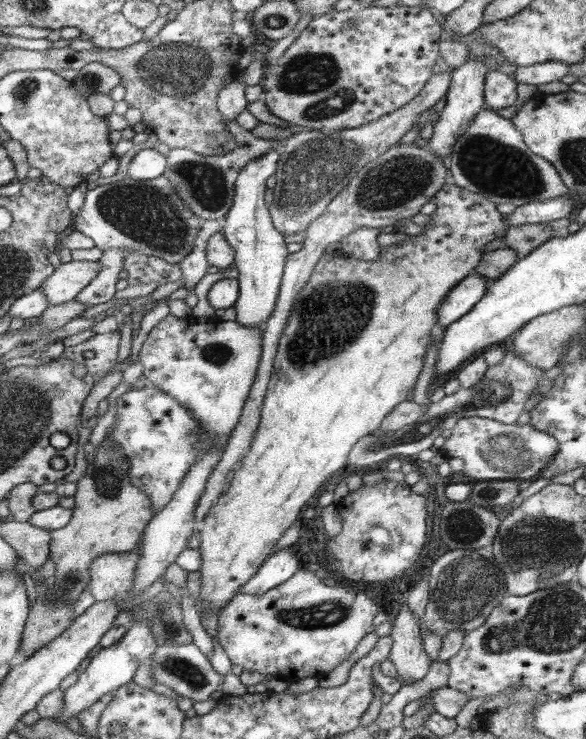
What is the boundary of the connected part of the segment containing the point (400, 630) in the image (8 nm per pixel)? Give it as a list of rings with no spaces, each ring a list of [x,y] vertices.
[[[406,602],[401,604],[400,611],[392,622],[390,636],[393,645],[389,659],[394,663],[396,675],[402,684],[424,678],[434,661],[425,651],[421,625],[422,620],[418,620],[413,609]]]

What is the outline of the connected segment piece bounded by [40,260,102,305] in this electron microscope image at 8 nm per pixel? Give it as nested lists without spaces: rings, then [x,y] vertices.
[[[71,261],[59,265],[58,270],[46,282],[42,283],[40,290],[46,292],[50,305],[64,304],[77,298],[83,288],[93,282],[102,264],[100,262]]]

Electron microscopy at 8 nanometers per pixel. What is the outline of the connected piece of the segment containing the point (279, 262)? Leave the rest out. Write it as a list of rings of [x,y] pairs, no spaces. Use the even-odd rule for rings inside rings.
[[[272,147],[270,151],[259,155],[241,169],[235,182],[232,208],[226,213],[226,224],[221,228],[224,239],[234,249],[234,264],[238,268],[238,280],[240,281],[240,298],[233,306],[236,310],[235,321],[244,324],[246,328],[260,328],[273,315],[276,310],[281,283],[284,279],[285,263],[288,262],[289,258],[287,244],[284,242],[284,234],[273,224],[273,218],[264,199],[267,189],[265,182],[277,171],[280,159],[279,147]]]

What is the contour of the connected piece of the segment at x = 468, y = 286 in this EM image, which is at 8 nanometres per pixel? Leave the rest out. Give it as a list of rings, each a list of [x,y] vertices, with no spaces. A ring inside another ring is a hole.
[[[474,272],[464,280],[460,280],[459,284],[452,287],[448,296],[442,300],[442,304],[436,310],[438,326],[440,324],[442,328],[450,327],[452,323],[458,322],[461,316],[468,314],[486,294],[486,284],[488,284],[488,279]]]

